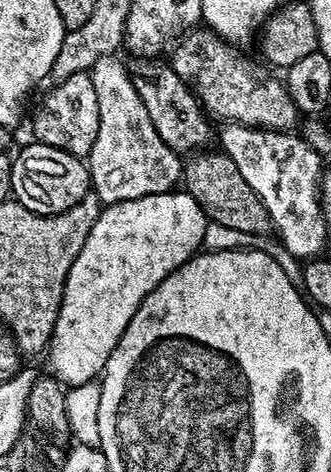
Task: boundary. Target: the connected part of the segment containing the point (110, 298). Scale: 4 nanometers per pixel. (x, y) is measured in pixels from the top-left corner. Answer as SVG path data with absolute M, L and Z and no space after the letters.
M184 190L160 192L102 207L65 279L59 314L47 349L48 371L66 386L98 379L143 298L163 278L198 255L206 223L205 211Z

